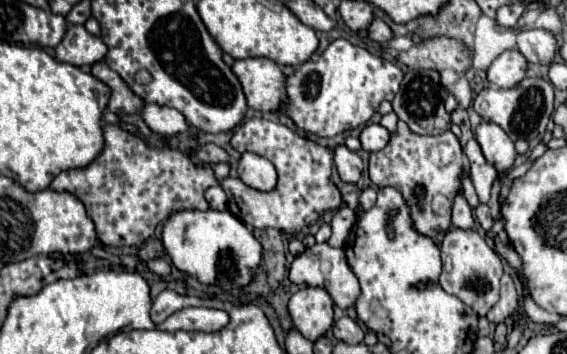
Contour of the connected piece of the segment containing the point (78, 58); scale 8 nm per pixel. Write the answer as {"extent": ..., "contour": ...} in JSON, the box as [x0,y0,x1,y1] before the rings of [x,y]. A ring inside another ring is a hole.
{"extent":[56,25,108,67],"contour":[[[68,25],[68,31],[56,47],[56,59],[76,67],[94,65],[104,59],[108,47],[104,41],[86,31],[84,25]]]}

